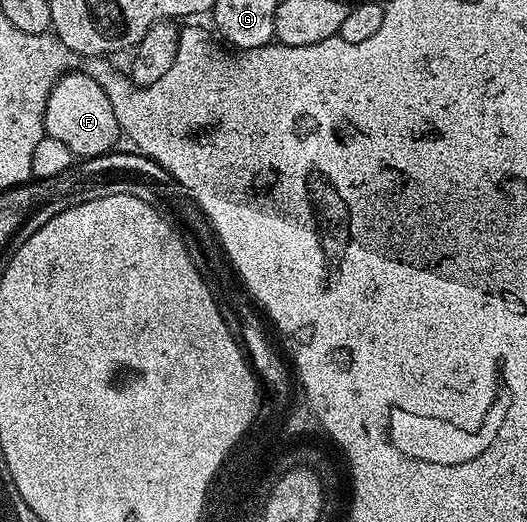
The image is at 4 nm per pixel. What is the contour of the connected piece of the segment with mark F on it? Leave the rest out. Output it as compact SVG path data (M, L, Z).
M82 71L64 73L49 91L43 111L43 131L46 136L65 143L76 159L100 157L103 153L112 152L118 146L115 144L121 141L121 130L117 115L113 115L109 95L105 95L97 79Z

